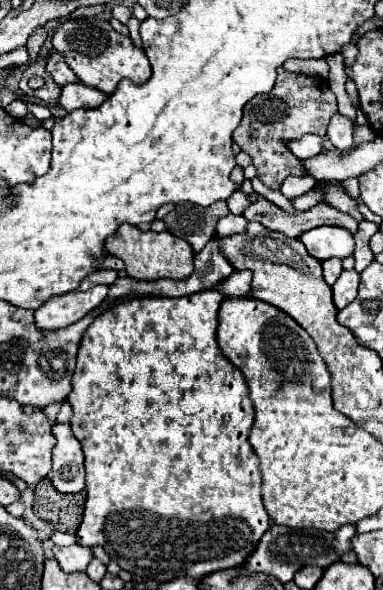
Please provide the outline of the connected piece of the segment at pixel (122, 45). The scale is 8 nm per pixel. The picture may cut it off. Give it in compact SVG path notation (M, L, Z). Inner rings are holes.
M89 16L89 18L69 18L61 22L61 26L55 30L53 38L53 48L63 52L65 62L69 68L77 74L77 78L93 86L97 90L105 90L105 94L113 94L115 86L123 80L129 78L135 84L143 84L151 78L151 66L145 56L145 52L131 42L129 36L123 36L115 32L109 24L109 20L101 16Z

